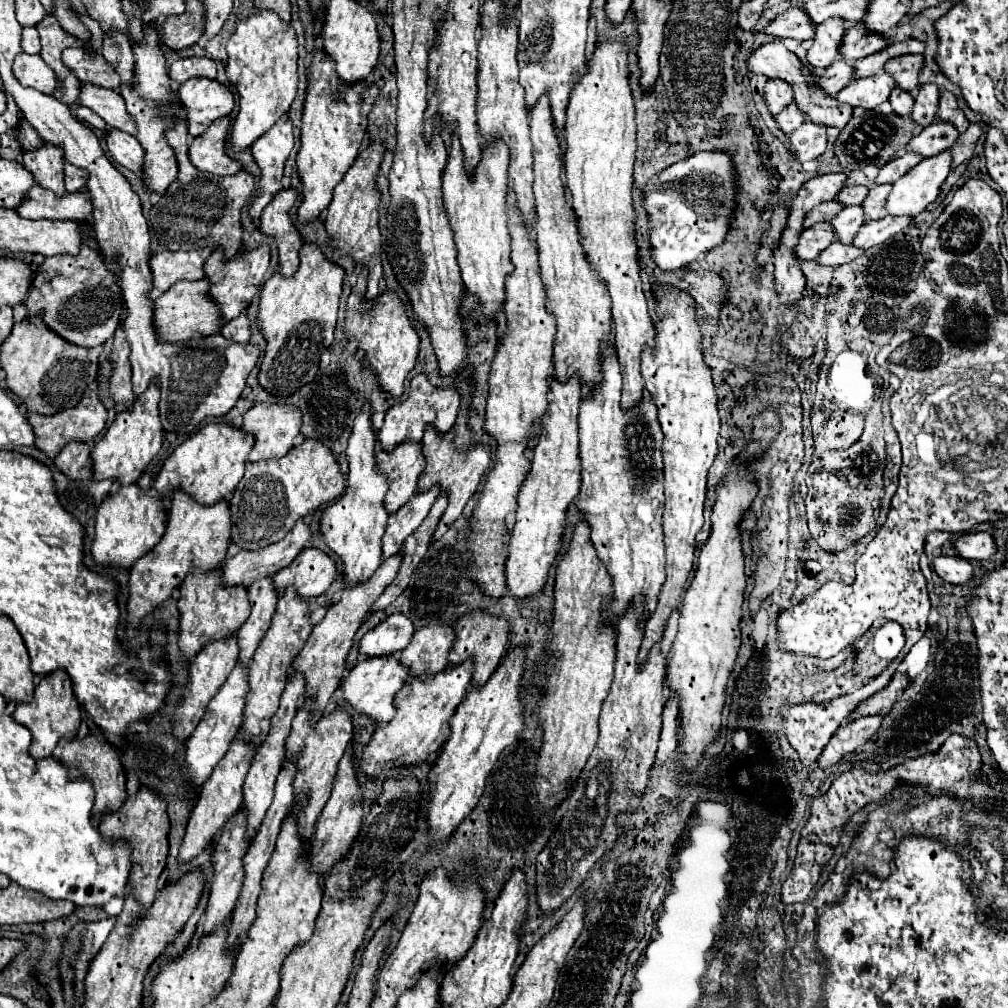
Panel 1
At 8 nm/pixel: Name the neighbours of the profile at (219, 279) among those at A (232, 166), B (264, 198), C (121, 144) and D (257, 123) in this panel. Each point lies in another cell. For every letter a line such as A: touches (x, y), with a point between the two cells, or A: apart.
A: apart
B: apart
C: apart
D: apart

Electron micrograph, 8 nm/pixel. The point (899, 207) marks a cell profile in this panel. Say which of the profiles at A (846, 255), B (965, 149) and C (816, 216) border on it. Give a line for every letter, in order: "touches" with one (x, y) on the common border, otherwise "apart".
A: apart
B: touches (952, 157)
C: apart

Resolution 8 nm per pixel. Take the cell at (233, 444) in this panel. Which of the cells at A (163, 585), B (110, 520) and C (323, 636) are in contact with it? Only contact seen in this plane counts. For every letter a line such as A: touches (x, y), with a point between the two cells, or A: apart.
A: touches (194, 498)
B: touches (161, 495)
C: apart

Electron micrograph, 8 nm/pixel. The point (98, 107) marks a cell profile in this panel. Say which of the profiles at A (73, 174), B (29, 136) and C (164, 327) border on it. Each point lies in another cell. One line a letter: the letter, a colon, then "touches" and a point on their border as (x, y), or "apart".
A: apart
B: apart
C: apart

